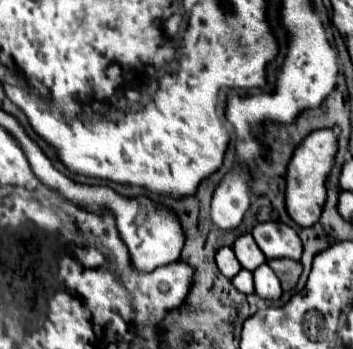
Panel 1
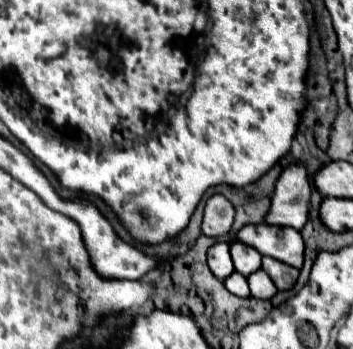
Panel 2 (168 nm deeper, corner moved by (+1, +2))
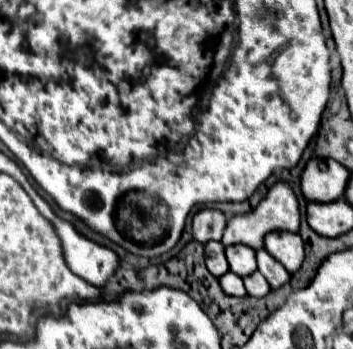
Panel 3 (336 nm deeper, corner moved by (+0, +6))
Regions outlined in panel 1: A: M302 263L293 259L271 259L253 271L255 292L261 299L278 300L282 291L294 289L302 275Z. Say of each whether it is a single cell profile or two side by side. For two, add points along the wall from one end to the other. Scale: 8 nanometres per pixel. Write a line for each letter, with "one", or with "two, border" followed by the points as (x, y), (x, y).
A: two, border (266, 262), (278, 279), (282, 290)

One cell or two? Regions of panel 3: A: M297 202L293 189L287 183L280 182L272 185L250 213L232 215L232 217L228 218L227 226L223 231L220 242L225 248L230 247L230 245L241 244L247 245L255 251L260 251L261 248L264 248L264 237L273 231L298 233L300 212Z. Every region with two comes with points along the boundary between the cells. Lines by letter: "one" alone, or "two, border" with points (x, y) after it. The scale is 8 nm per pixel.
A: one

